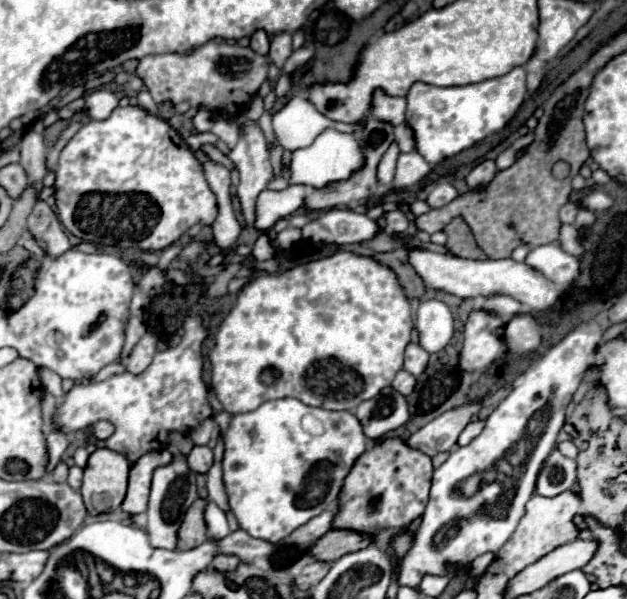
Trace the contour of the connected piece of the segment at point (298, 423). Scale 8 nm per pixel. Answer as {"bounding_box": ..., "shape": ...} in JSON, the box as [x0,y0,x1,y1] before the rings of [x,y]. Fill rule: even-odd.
{"bounding_box":[224,397,366,545],"shape":[[[288,397],[266,401],[250,413],[234,415],[224,433],[224,447],[224,487],[240,529],[244,529],[254,539],[278,545],[292,531],[338,501],[350,467],[366,451],[366,439],[358,419],[350,411],[328,413],[326,409],[308,407],[298,399]]]}

